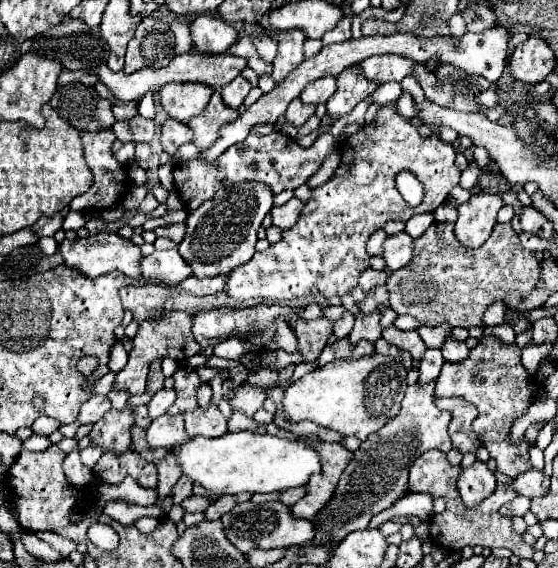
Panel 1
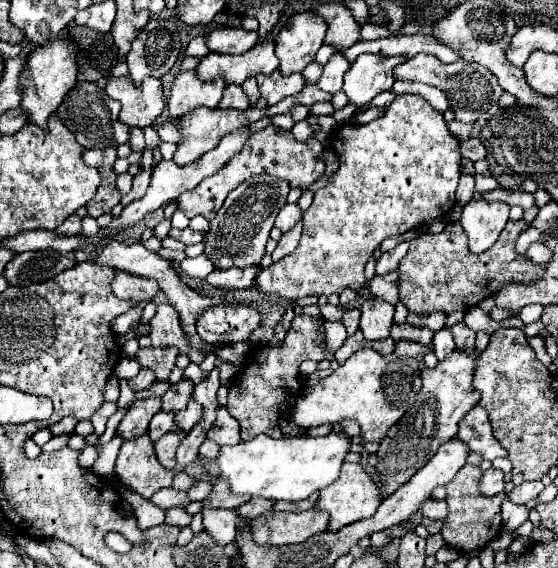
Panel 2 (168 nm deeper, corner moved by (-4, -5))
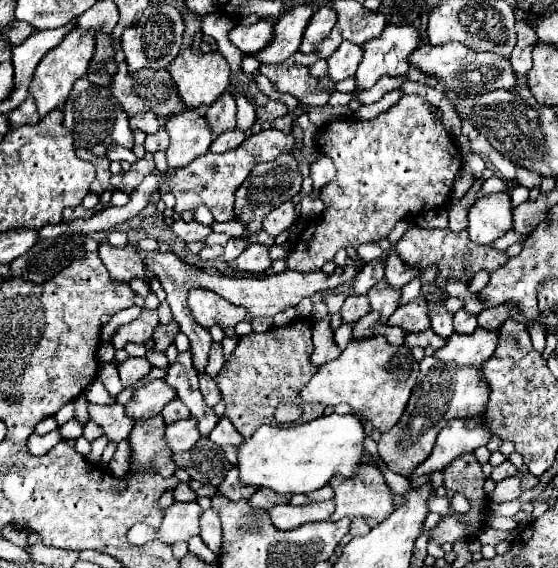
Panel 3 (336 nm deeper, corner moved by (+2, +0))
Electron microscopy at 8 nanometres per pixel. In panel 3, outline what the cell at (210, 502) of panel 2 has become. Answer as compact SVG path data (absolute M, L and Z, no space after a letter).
M236 467L230 469L228 475L224 477L224 481L218 485L218 495L224 495L228 499L250 499L254 491L256 491L256 487L240 483Z

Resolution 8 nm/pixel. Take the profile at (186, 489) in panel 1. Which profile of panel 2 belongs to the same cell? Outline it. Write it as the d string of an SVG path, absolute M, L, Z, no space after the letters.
M196 482L190 490L188 490L188 496L190 500L204 500L212 490L212 484L210 482Z

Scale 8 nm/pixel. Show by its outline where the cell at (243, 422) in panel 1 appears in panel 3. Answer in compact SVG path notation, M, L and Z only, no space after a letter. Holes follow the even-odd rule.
M298 319L284 327L274 327L264 333L250 333L240 337L232 357L218 373L216 383L226 401L224 417L232 421L236 431L242 437L250 437L260 425L274 425L274 427L292 427L306 421L312 421L324 413L322 405L306 405L300 401L298 393L308 383L308 379L316 373L316 367L308 363L312 355L312 335L306 321ZM282 403L292 403L304 409L302 419L294 423L278 423L274 419L274 411Z

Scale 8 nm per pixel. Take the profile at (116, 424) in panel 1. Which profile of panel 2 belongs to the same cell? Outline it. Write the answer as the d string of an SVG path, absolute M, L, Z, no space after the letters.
M150 396L146 400L136 400L124 420L120 422L118 426L118 434L124 438L124 440L132 440L132 438L138 438L142 434L148 432L148 424L152 420L154 414L158 414L162 410L162 400L158 396Z

